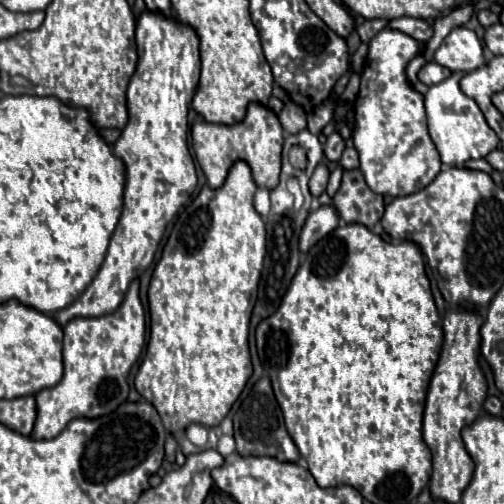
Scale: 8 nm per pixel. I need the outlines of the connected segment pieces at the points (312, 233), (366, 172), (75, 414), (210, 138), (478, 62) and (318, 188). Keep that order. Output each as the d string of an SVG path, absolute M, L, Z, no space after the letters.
M321 206L309 212L307 222L299 236L299 250L307 252L313 244L317 244L323 236L327 236L327 232L335 230L337 224L339 224L339 216L333 206Z
M385 28L369 42L367 64L361 74L361 88L355 100L353 146L359 152L361 172L367 186L381 196L407 196L423 190L441 172L439 152L427 136L427 116L423 94L419 94L405 76L407 64L421 54L421 42Z
M139 280L129 284L125 300L113 314L105 314L101 318L75 318L65 328L63 338L63 378L57 386L41 390L35 394L37 402L37 418L33 424L31 438L35 440L51 440L55 438L71 420L75 418L101 418L117 410L121 404L127 402L129 384L127 376L131 366L137 362L143 344L145 344L145 312L139 302Z
M251 102L247 106L247 114L241 122L231 126L227 124L211 124L211 122L195 122L191 126L193 150L199 166L207 176L207 184L211 188L219 188L231 168L231 162L245 160L251 166L253 180L259 188L275 188L279 184L281 172L281 146L283 146L283 128L277 120L277 114L263 104Z
M465 26L453 28L435 52L435 62L449 68L451 72L477 70L485 64L483 44L473 30Z
M319 164L309 180L309 190L311 190L311 196L313 198L319 198L323 192L325 192L325 186L327 186L327 180L329 180L329 170L325 164Z

